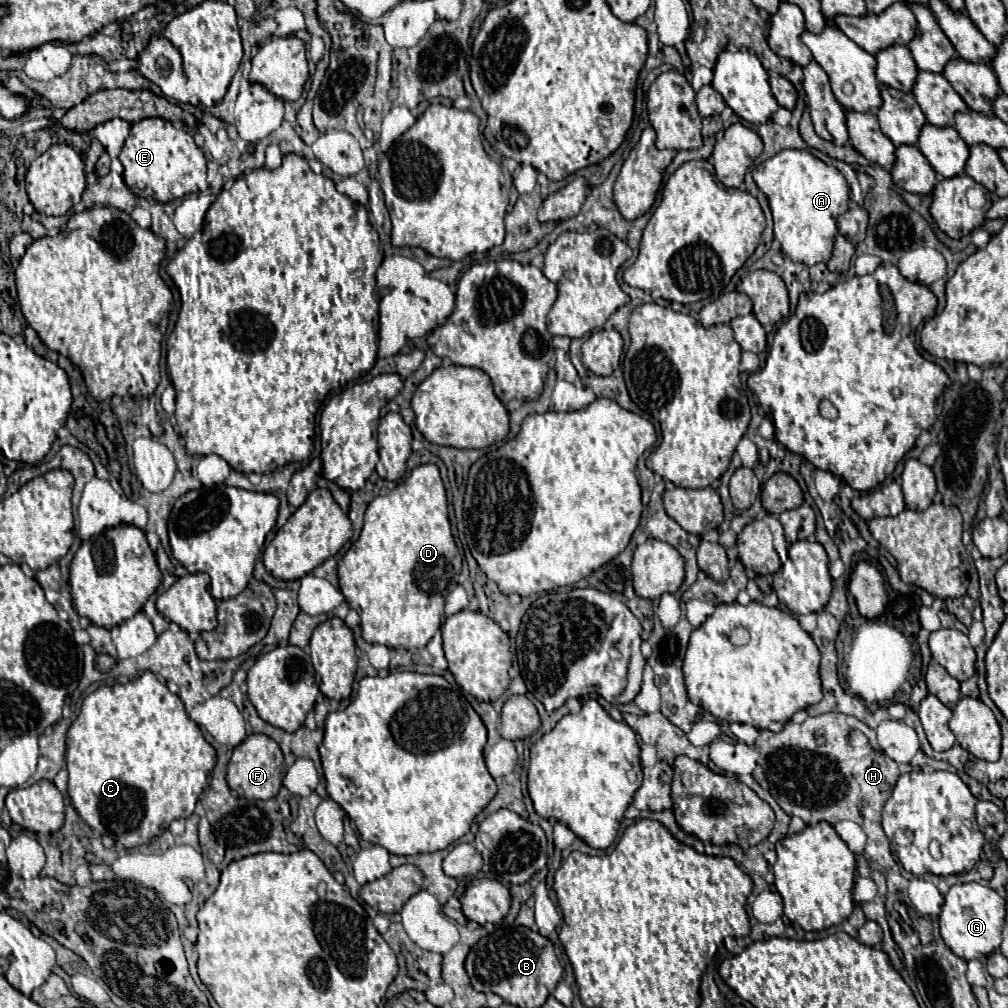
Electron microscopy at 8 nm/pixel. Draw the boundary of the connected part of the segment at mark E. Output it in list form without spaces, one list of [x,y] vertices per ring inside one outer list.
[[[148,117],[134,123],[118,159],[124,165],[124,183],[134,195],[170,203],[188,193],[208,191],[206,159],[194,143],[192,133],[184,127],[178,129],[160,117]]]

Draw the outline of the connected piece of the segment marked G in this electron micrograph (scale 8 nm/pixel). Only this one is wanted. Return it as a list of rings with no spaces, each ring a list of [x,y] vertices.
[[[960,883],[950,887],[944,897],[940,913],[940,935],[944,943],[962,959],[984,959],[994,953],[1002,943],[1006,901],[994,889],[982,883]]]

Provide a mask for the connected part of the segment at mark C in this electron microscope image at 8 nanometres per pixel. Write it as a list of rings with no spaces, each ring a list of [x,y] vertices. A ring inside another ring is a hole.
[[[144,671],[140,677],[136,677],[134,681],[128,681],[124,685],[104,685],[100,689],[96,689],[94,693],[90,693],[84,701],[82,701],[82,709],[80,715],[72,721],[70,729],[68,729],[68,739],[66,739],[66,769],[68,769],[68,795],[72,799],[72,805],[76,807],[78,815],[100,835],[110,835],[116,843],[124,845],[126,849],[138,847],[142,843],[148,843],[152,837],[160,835],[164,827],[168,827],[174,819],[180,817],[190,817],[194,813],[194,805],[200,797],[200,793],[204,791],[204,787],[208,785],[208,777],[212,773],[216,765],[216,751],[214,747],[204,739],[202,731],[198,729],[198,725],[186,715],[184,711],[184,703],[180,701],[178,695],[172,695],[166,687],[164,681],[160,681],[152,671]]]

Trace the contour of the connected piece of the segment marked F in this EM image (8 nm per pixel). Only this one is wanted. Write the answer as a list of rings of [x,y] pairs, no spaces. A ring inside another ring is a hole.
[[[262,733],[248,735],[244,743],[240,743],[228,763],[228,785],[240,797],[246,799],[272,799],[282,787],[284,779],[284,757],[274,739]]]

